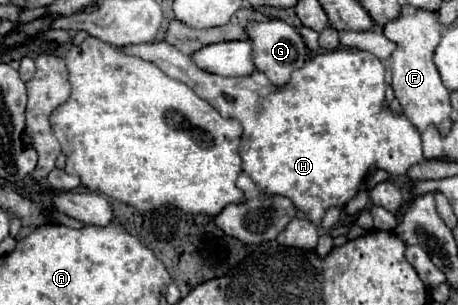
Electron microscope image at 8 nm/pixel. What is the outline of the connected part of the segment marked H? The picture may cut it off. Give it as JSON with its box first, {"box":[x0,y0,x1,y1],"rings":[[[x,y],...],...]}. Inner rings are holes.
{"box":[122,42,424,226],"rings":[[[152,42],[152,44],[136,44],[122,48],[126,54],[142,56],[158,64],[168,76],[182,80],[190,86],[202,100],[212,104],[222,116],[236,118],[242,128],[242,144],[240,144],[240,158],[242,170],[258,184],[260,190],[266,194],[280,194],[290,196],[298,210],[302,210],[310,222],[320,226],[324,212],[330,206],[342,208],[352,196],[356,196],[360,182],[364,182],[368,168],[376,164],[378,168],[386,170],[392,176],[406,174],[406,170],[418,162],[424,162],[422,156],[422,140],[418,130],[410,124],[406,116],[394,116],[392,110],[384,110],[384,66],[382,62],[370,52],[356,52],[356,50],[334,50],[316,54],[306,64],[294,72],[288,84],[282,88],[274,88],[270,80],[262,72],[254,72],[250,76],[240,78],[226,78],[212,72],[206,72],[194,64],[194,60],[182,54],[168,42]]]}

